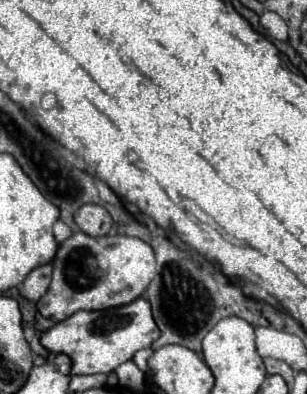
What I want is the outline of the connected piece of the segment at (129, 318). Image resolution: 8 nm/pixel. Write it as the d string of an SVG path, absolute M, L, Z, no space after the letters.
M140 297L128 305L106 311L78 311L66 321L56 323L42 333L42 345L52 353L66 353L72 359L72 375L110 373L118 365L130 361L136 351L152 345L160 337L160 329L152 319L148 299Z

